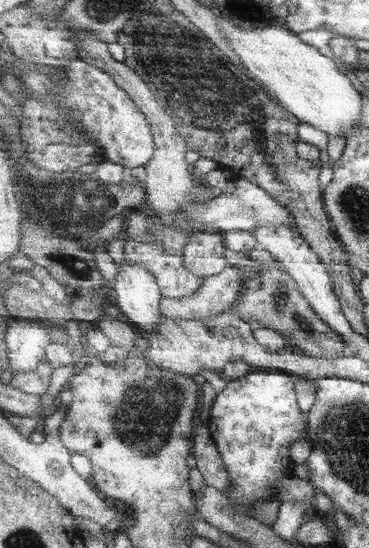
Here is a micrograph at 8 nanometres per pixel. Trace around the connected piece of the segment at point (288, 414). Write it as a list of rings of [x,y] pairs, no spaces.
[[[254,369],[238,380],[230,380],[214,400],[207,425],[218,447],[224,465],[230,472],[233,488],[228,493],[239,510],[251,516],[251,505],[275,497],[275,487],[284,478],[294,477],[295,463],[290,459],[290,445],[296,439],[306,439],[308,415],[301,410],[294,385],[294,376],[270,369]]]

